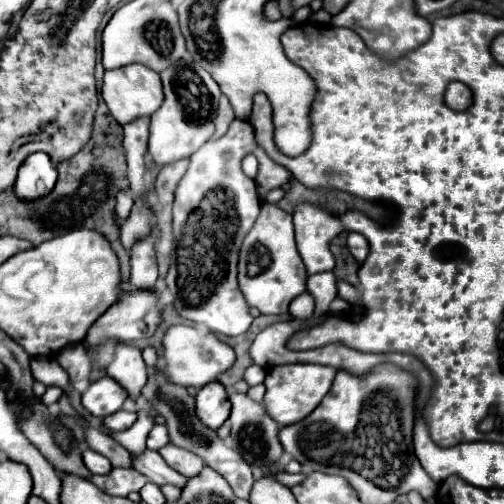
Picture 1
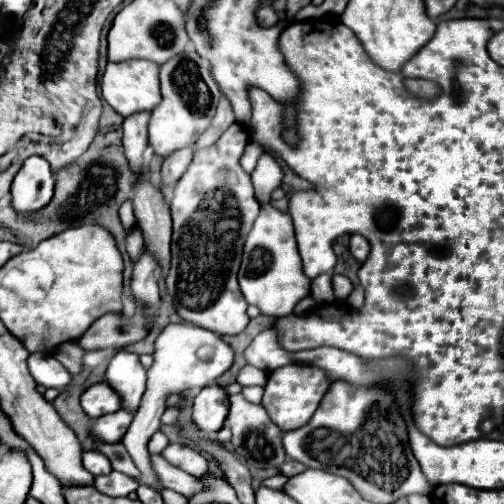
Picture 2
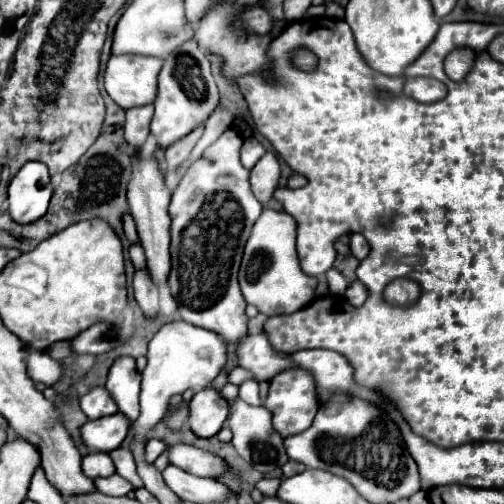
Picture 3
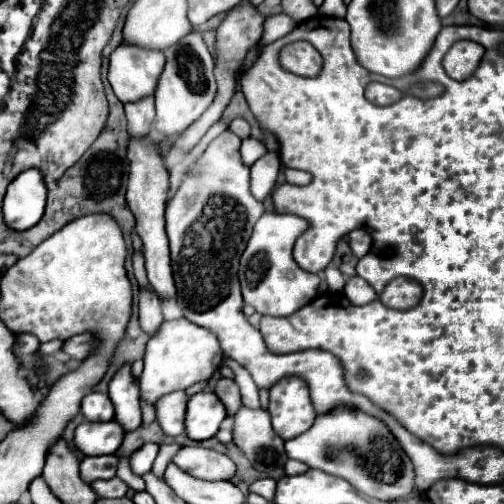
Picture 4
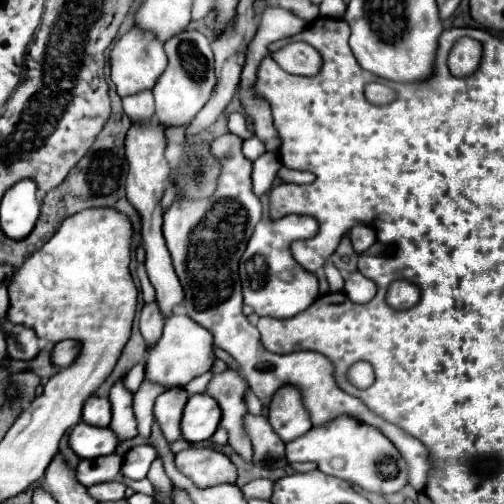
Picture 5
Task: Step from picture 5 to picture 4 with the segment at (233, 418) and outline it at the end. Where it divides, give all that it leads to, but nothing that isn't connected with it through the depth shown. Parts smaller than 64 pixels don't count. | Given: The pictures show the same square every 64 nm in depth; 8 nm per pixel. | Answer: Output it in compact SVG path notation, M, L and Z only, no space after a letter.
M222 378L218 384L216 384L216 390L214 394L224 402L226 410L228 410L228 416L232 418L236 408L240 408L240 390L238 390L238 384L234 380L228 380L228 378Z

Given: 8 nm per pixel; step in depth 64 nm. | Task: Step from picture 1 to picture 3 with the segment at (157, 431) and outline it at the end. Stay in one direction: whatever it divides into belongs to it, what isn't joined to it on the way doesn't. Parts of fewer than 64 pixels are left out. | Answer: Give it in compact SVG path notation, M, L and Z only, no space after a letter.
M158 438L148 440L148 444L146 444L146 460L154 462L164 450L166 450L166 442L164 440L158 440Z

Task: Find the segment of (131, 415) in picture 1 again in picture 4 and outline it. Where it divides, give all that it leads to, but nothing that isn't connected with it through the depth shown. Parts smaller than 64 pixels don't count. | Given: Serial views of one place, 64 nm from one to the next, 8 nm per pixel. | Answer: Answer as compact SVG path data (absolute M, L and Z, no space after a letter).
M116 420L108 422L82 422L76 428L74 444L86 456L102 456L114 454L124 438L124 428L116 424Z

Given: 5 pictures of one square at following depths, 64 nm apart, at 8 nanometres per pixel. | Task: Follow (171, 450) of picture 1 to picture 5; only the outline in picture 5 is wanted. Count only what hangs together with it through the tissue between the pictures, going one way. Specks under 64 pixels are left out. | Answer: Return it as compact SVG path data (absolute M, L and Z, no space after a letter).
M186 448L178 452L176 468L200 488L236 482L236 466L230 458L210 448Z

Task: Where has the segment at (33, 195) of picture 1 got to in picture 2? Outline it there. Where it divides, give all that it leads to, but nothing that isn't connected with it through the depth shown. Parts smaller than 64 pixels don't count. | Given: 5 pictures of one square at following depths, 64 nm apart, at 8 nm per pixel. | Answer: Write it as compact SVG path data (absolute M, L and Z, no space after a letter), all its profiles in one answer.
M30 156L12 182L12 204L18 212L44 208L54 192L54 172L44 156Z

